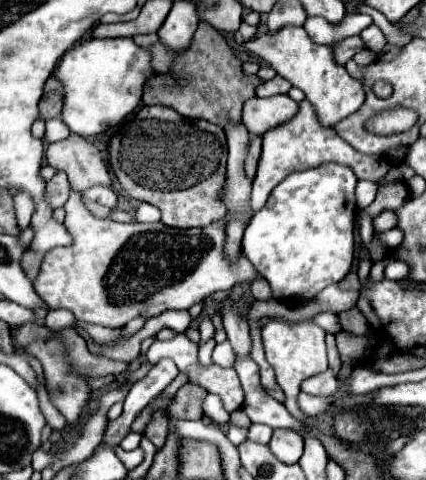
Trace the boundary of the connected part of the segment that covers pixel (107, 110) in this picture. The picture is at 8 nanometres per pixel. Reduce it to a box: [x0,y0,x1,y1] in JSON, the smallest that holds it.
[54,38,152,138]

